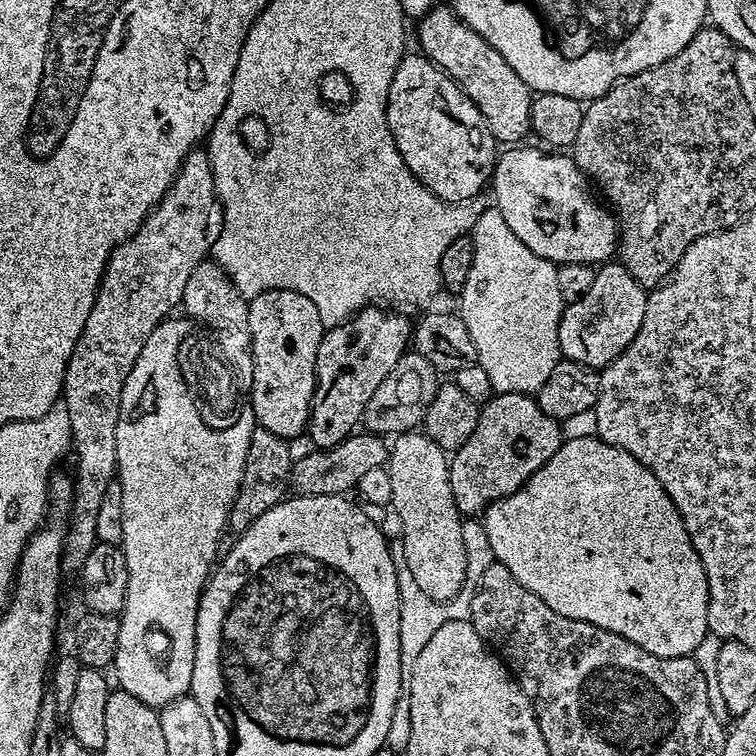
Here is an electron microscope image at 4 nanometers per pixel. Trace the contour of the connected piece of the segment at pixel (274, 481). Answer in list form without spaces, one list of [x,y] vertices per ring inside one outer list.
[[[253,427],[248,433],[248,449],[246,450],[246,466],[244,477],[240,483],[238,494],[228,511],[227,531],[233,537],[240,536],[266,510],[279,504],[286,496],[288,475],[292,469],[294,452],[288,449],[289,441],[270,429]]]

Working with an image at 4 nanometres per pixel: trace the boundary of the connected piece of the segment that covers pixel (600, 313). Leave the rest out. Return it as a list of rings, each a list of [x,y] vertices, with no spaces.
[[[605,262],[596,268],[590,290],[571,301],[560,316],[558,342],[565,361],[587,370],[603,370],[614,363],[634,342],[642,314],[646,314],[648,292],[624,269],[623,263]]]

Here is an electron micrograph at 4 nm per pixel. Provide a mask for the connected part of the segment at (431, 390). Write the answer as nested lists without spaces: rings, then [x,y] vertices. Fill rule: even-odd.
[[[415,350],[405,351],[404,356],[382,378],[382,386],[374,390],[374,398],[364,411],[363,427],[372,434],[399,434],[419,429],[426,418],[426,410],[430,410],[430,402],[434,402],[434,394],[440,389],[442,383],[441,373],[430,361],[418,354]]]

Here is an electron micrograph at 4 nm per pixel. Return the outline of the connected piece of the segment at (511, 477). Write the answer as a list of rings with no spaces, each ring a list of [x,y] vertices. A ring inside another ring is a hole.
[[[502,392],[493,395],[492,399],[487,400],[480,409],[478,426],[474,426],[474,434],[466,438],[466,442],[450,460],[448,473],[457,510],[465,517],[472,518],[483,513],[496,501],[514,494],[560,449],[561,443],[561,421],[542,414],[540,407],[529,393]]]

